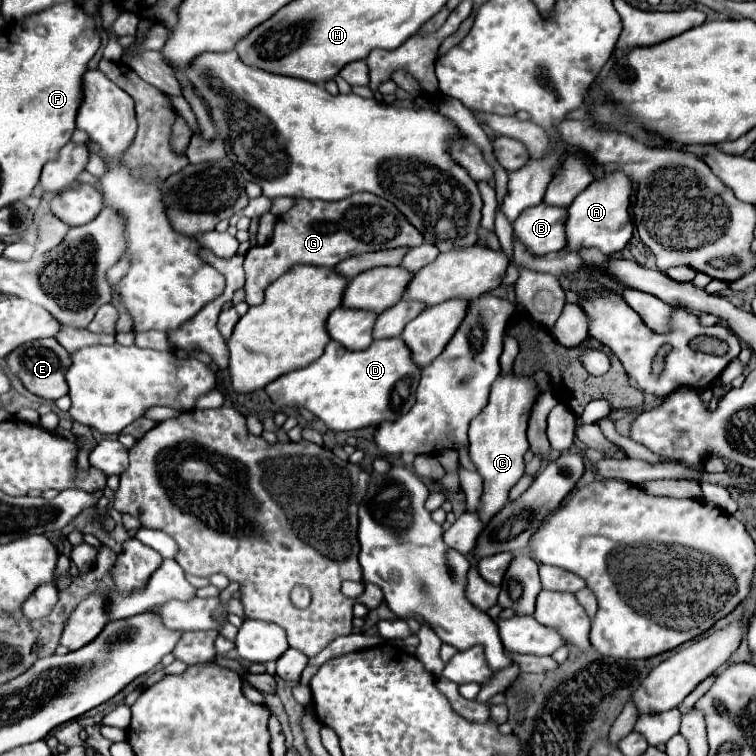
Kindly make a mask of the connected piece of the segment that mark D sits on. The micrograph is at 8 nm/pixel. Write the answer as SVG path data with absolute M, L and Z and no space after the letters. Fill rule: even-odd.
M402 338L374 340L366 350L346 350L332 340L324 354L306 368L288 372L270 382L264 390L278 406L304 406L316 414L328 428L358 430L378 426L384 420L396 420L406 414L416 400L420 368Z

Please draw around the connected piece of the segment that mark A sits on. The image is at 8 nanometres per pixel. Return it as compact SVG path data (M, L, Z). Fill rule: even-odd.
M610 172L604 178L594 180L586 190L582 190L576 200L568 208L566 234L568 234L568 250L580 248L598 248L604 254L614 254L622 250L632 238L634 224L628 214L630 206L632 180L624 172Z

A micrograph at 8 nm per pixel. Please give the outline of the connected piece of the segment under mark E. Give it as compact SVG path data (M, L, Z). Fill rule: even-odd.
M40 338L40 340L32 340L20 348L16 348L8 358L8 368L12 374L16 374L24 386L44 398L44 400L58 400L60 396L68 394L68 384L66 384L66 370L72 364L68 350L64 350L60 346L60 342L56 338Z

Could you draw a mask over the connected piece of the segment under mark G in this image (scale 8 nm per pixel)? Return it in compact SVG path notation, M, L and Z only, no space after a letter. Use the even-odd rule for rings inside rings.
M358 192L338 202L324 200L296 200L296 204L278 218L274 238L266 246L250 248L244 260L246 284L244 302L248 306L264 302L264 290L278 280L286 270L296 264L312 264L312 266L336 266L344 258L390 250L398 246L420 246L424 236L406 220L406 216L388 200L370 194Z

